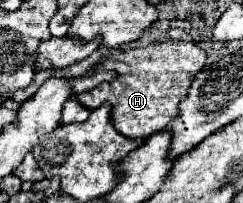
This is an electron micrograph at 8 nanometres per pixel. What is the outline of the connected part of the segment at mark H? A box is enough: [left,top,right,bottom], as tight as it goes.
[77,41,205,139]

